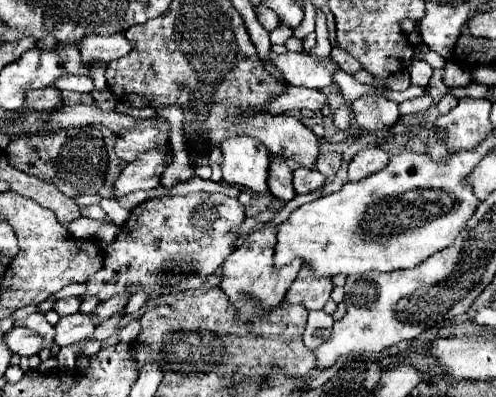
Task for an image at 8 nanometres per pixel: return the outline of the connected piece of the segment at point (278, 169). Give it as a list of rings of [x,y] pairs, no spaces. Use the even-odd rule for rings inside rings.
[[[272,159],[268,187],[270,187],[270,193],[280,201],[290,201],[296,197],[296,191],[292,187],[292,171],[286,165],[286,161]]]

